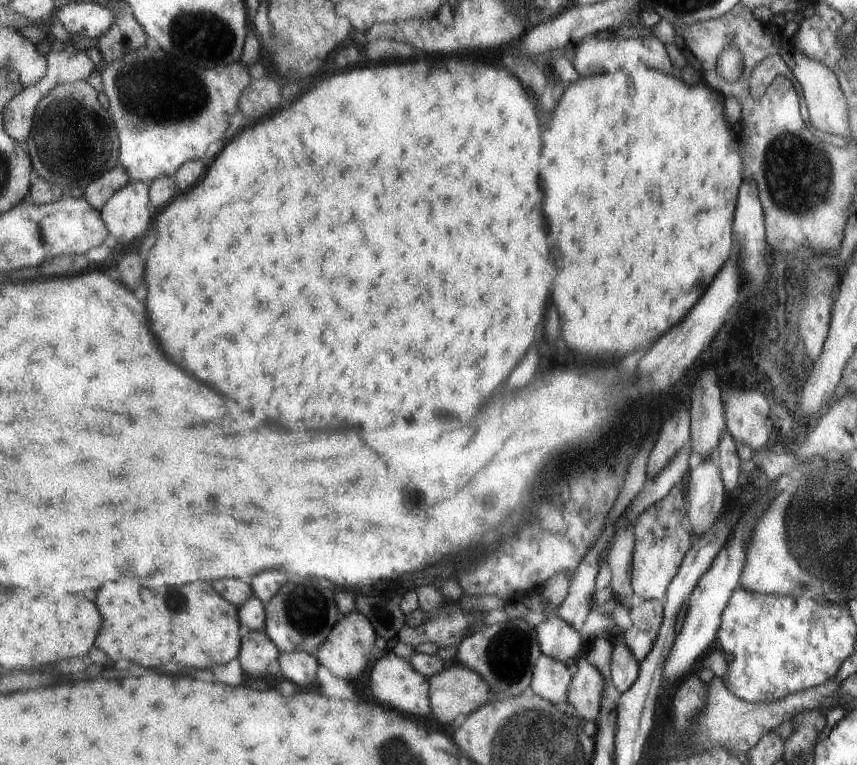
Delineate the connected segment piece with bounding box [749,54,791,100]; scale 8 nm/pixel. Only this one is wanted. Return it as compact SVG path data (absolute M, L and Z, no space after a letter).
M779 54L775 56L767 56L763 58L751 72L751 78L749 78L749 94L753 100L759 100L767 86L777 78L777 76L787 76L791 78L791 70L785 66L785 62L781 60Z

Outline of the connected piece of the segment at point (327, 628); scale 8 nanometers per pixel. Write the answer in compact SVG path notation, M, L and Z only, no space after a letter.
M303 578L301 584L287 584L285 590L279 590L275 600L267 604L267 628L269 638L279 646L281 654L293 652L309 652L319 656L319 648L327 642L333 628L341 620L339 602L335 600L335 592L323 586L319 580Z

